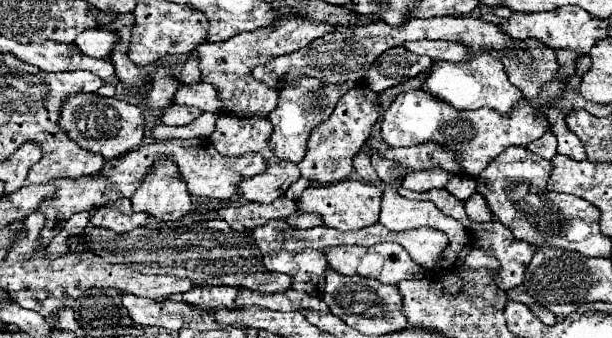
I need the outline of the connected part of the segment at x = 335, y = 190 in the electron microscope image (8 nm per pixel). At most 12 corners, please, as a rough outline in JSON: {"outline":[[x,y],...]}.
{"outline":[[359,180],[309,186],[297,210],[341,232],[379,220],[379,186]]}

